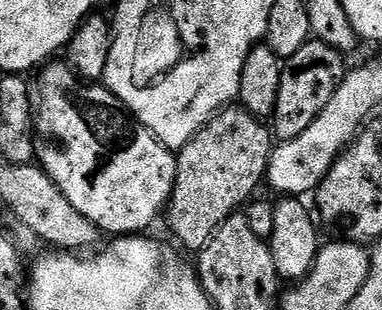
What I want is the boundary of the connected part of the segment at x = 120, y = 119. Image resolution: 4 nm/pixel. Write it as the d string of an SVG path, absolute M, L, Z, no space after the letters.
M62 59L51 60L41 73L38 85L36 81L36 104L32 109L37 164L60 189L64 199L103 234L138 235L146 231L170 204L172 187L176 183L177 156L138 120L132 119L122 100L105 84L84 83Z

